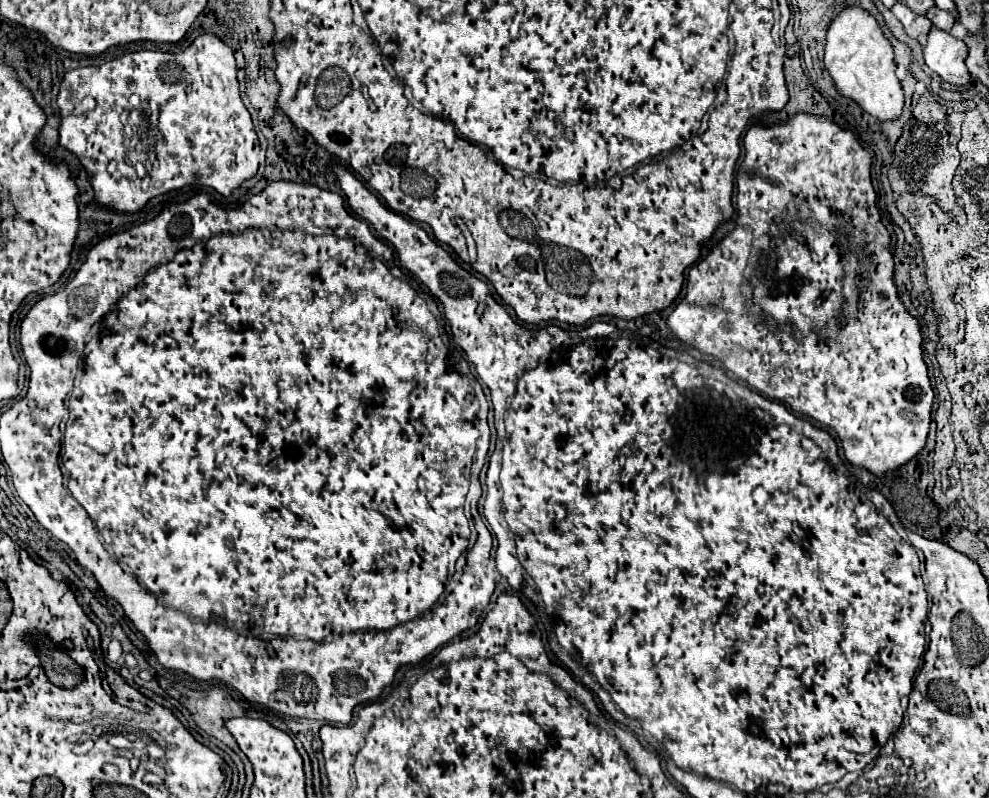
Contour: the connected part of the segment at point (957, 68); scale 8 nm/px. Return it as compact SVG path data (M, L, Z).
M936 26L928 32L928 40L924 46L926 66L948 84L964 86L970 82L970 72L964 64L966 56L968 56L966 44L954 38L950 32L944 32Z

